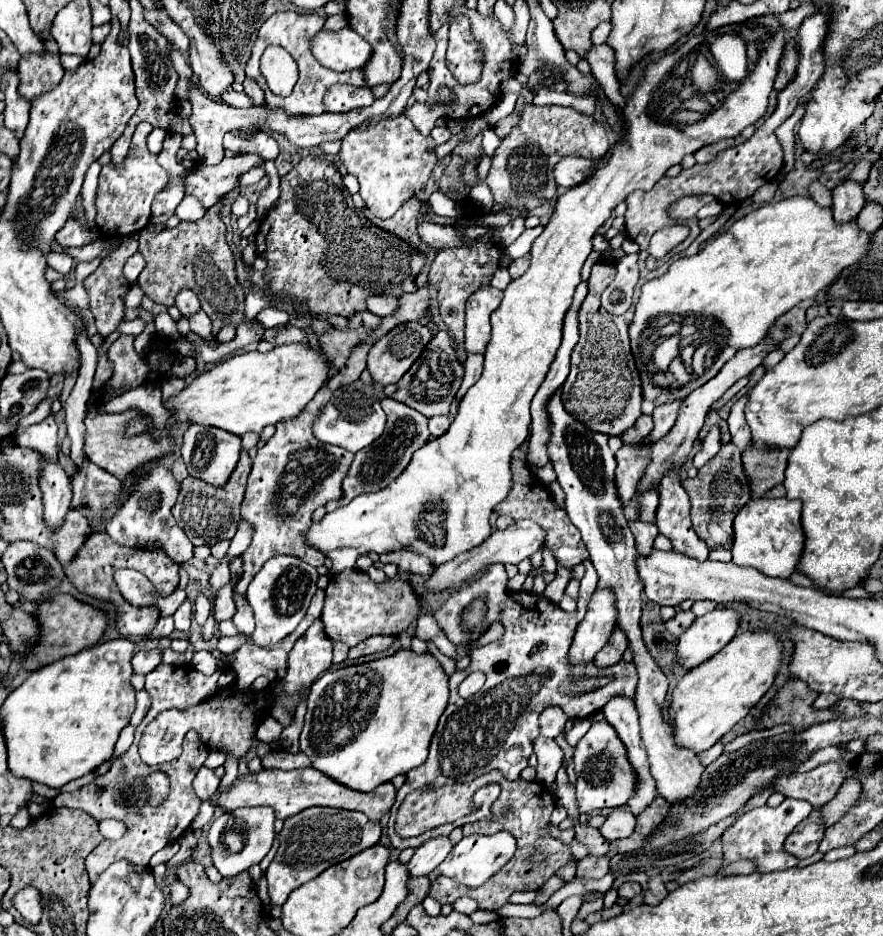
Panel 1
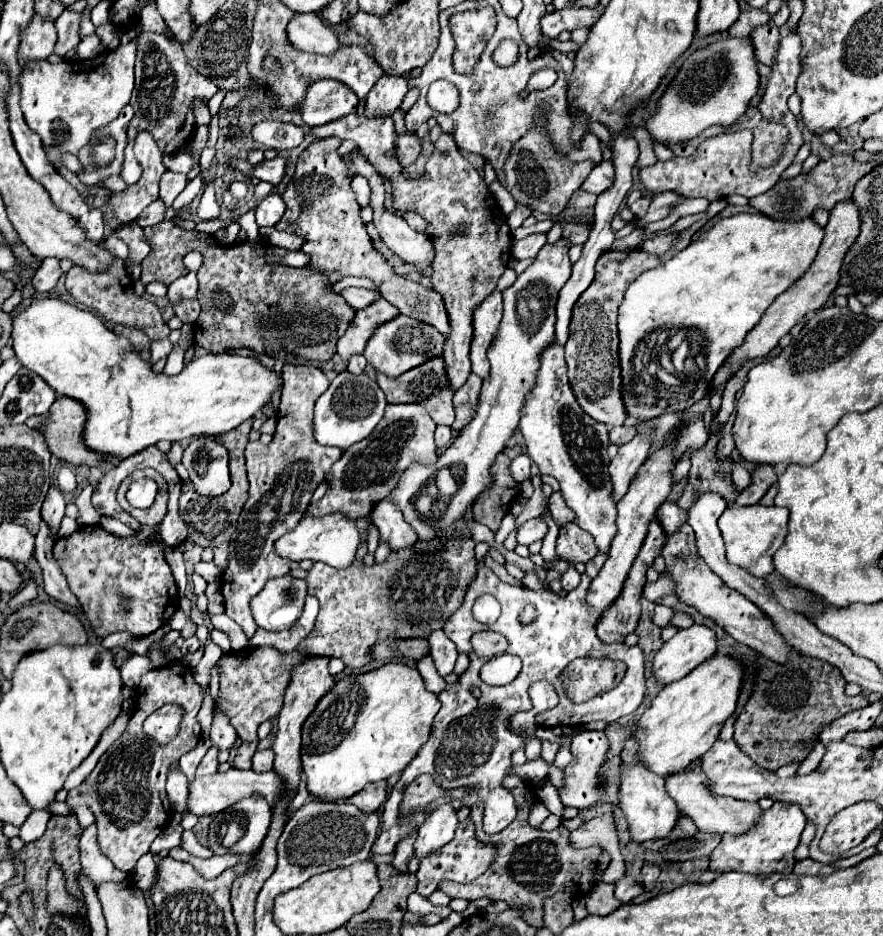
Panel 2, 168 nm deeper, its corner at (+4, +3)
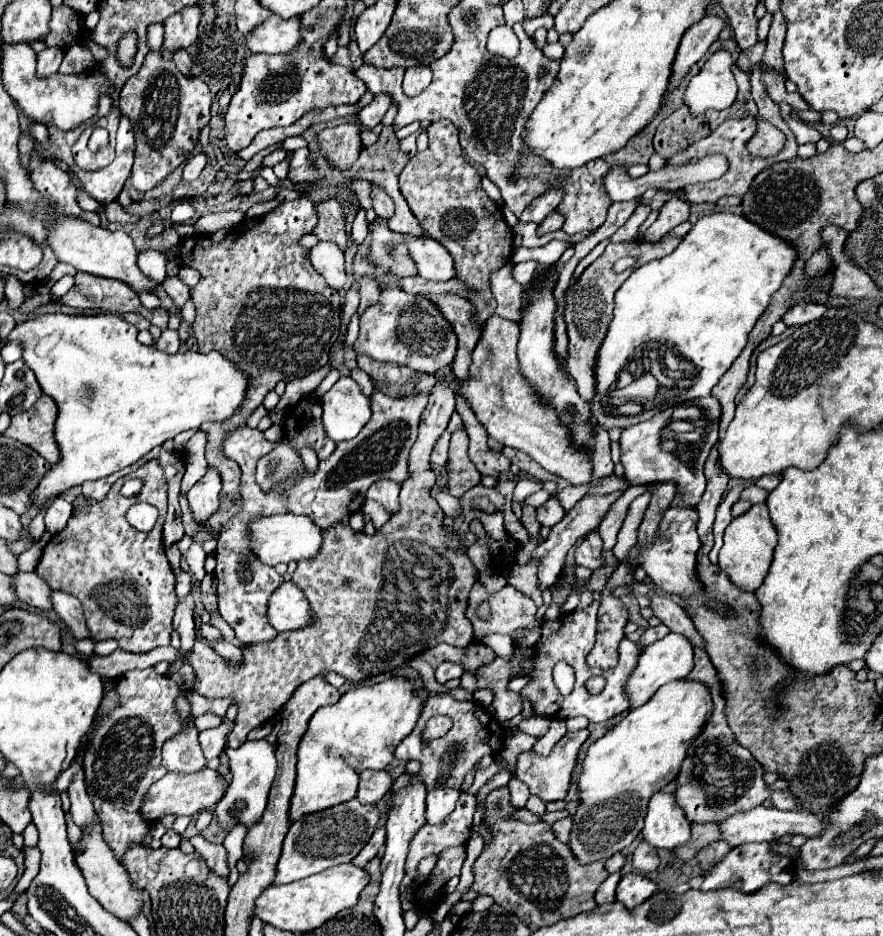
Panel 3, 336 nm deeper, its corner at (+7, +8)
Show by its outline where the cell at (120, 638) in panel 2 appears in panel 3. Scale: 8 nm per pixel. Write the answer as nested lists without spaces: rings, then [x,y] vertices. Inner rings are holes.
[[[88,637],[88,639],[80,639],[76,643],[76,653],[80,657],[90,657],[94,653],[94,645],[96,645],[96,639],[94,637]]]

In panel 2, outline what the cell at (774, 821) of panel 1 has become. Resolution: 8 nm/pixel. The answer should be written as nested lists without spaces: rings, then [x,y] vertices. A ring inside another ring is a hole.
[[[775,802],[769,810],[763,812],[759,824],[751,828],[745,836],[723,836],[721,844],[713,850],[709,860],[709,870],[725,874],[725,872],[747,872],[769,876],[773,872],[791,874],[795,866],[795,848],[799,844],[799,836],[805,828],[807,820],[797,804],[779,804]]]

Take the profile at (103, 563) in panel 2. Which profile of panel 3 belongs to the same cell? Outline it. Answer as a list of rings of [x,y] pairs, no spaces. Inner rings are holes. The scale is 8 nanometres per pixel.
[[[148,461],[146,465],[136,469],[130,477],[140,477],[146,481],[140,495],[122,497],[120,487],[122,487],[124,479],[118,479],[102,503],[90,501],[90,509],[72,515],[66,529],[62,529],[60,533],[56,533],[50,539],[50,543],[44,547],[42,559],[36,567],[36,573],[52,589],[60,589],[60,591],[66,591],[66,593],[82,599],[86,625],[88,625],[92,637],[96,637],[98,641],[114,637],[114,639],[118,639],[120,649],[132,651],[132,653],[146,653],[158,645],[170,645],[172,617],[174,617],[174,611],[178,605],[178,597],[174,591],[174,581],[176,581],[174,571],[164,555],[164,543],[162,543],[162,523],[166,517],[166,477],[164,477],[164,471],[162,471],[158,461]],[[140,501],[152,503],[160,511],[160,517],[158,517],[154,529],[148,533],[134,529],[124,517],[126,509],[130,509],[134,503],[140,503]]]

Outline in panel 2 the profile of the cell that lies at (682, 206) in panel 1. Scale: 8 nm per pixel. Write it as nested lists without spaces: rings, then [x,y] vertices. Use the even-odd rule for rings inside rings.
[[[663,192],[663,194],[655,196],[655,198],[651,200],[651,206],[649,206],[647,214],[643,216],[643,220],[633,220],[631,224],[633,224],[633,226],[645,226],[645,224],[649,224],[649,222],[663,220],[663,218],[669,214],[671,206],[677,204],[679,200],[683,200],[681,194],[677,194],[677,192]]]

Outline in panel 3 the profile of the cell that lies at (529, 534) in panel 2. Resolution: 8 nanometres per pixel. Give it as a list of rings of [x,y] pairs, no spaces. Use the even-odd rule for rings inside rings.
[[[550,497],[544,505],[536,509],[536,519],[542,527],[554,527],[564,517],[564,509],[556,497]]]

